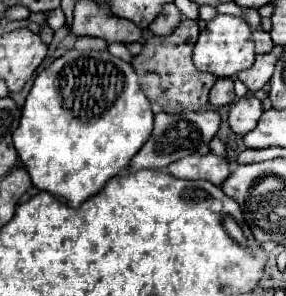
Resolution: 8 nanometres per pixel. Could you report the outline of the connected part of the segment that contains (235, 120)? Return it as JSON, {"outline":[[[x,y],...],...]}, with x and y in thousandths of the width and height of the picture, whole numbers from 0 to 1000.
{"outline":[[[892,324],[843,331],[829,351],[808,351],[801,426],[822,453],[850,459],[899,426],[913,385],[920,385],[920,358],[913,358],[906,331],[892,331]]]}

